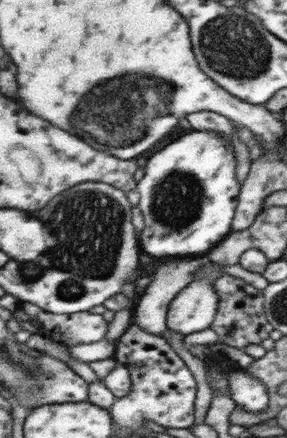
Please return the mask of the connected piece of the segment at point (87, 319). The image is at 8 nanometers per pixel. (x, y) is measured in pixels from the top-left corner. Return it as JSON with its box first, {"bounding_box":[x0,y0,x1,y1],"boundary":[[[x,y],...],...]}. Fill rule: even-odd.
{"bounding_box":[20,302,109,347],"boundary":[[[21,302],[20,308],[39,322],[40,332],[60,338],[69,347],[81,343],[99,342],[105,338],[109,322],[103,314],[76,312],[73,314],[55,314],[43,310],[32,302]]]}

